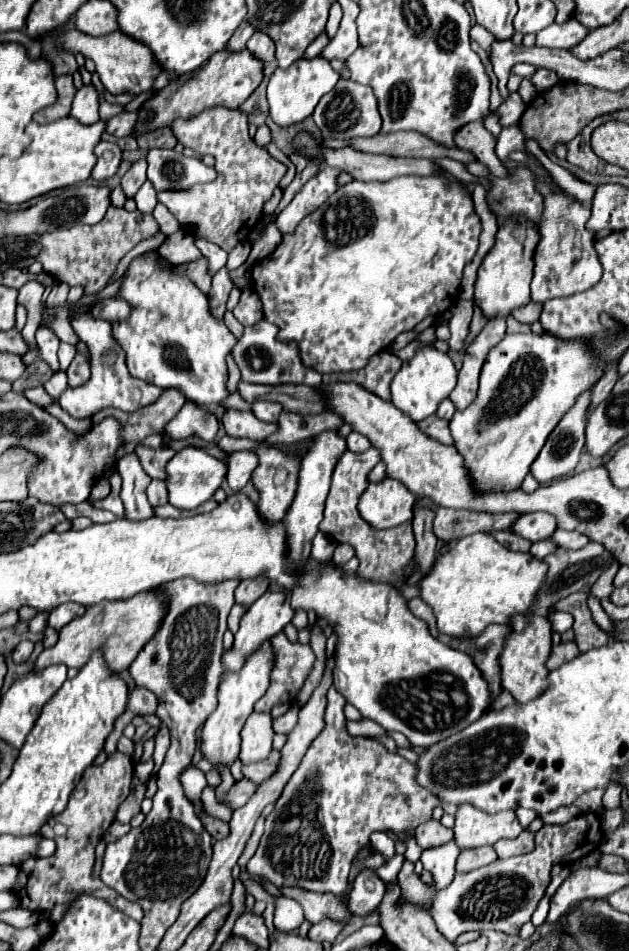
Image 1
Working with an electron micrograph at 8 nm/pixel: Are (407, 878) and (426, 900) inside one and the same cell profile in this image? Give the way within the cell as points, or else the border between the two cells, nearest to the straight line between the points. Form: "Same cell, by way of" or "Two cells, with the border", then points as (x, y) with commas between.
Same cell, by way of (415, 889)

